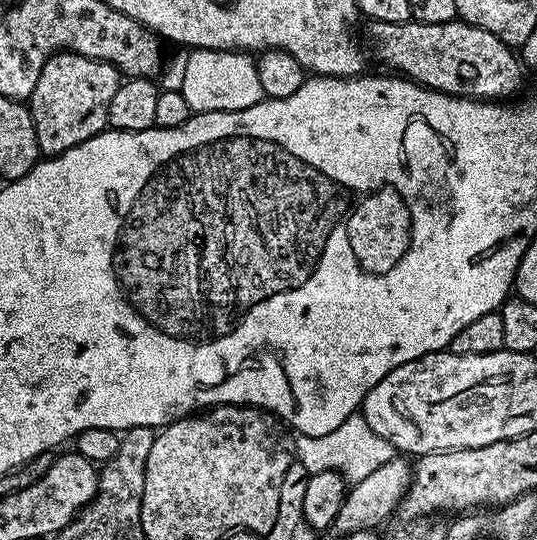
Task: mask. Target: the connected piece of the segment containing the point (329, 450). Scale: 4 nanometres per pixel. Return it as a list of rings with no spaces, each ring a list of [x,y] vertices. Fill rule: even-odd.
[[[361,413],[348,416],[340,428],[335,428],[332,432],[327,432],[325,436],[308,436],[298,434],[294,443],[296,460],[308,468],[310,475],[316,472],[336,472],[346,479],[347,483],[353,484],[364,480],[364,476],[376,472],[383,464],[388,464],[388,460],[396,457],[396,451],[384,436],[376,436],[372,428],[368,426],[368,420],[363,418]]]

